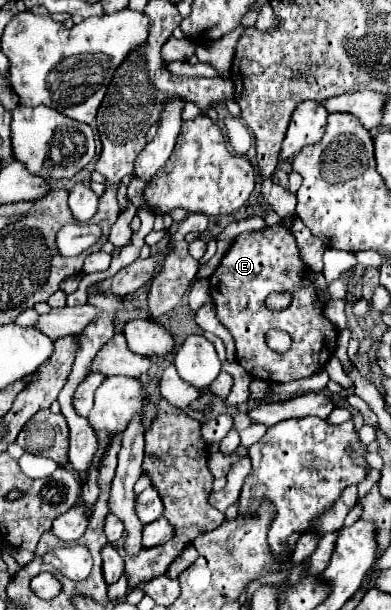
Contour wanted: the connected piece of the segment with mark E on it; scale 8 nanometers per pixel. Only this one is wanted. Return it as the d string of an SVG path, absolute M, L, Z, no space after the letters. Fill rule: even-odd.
M283 224L239 234L209 282L217 318L235 338L237 362L251 376L275 384L287 384L323 370L325 362L333 356L337 348L337 328L325 316L319 294L309 282L309 268L299 256L295 236ZM271 292L293 292L291 306L279 314L267 314L265 298ZM271 328L283 330L291 336L293 342L285 354L267 346L265 336Z

